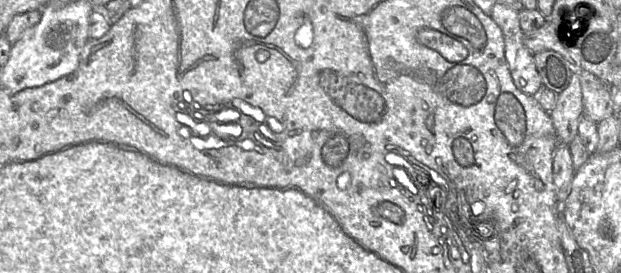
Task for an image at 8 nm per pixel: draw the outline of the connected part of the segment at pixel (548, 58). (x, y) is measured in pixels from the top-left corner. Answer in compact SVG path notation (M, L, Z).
M553 50L534 54L537 71L542 80L542 88L548 88L559 94L570 83L572 70L568 61Z

